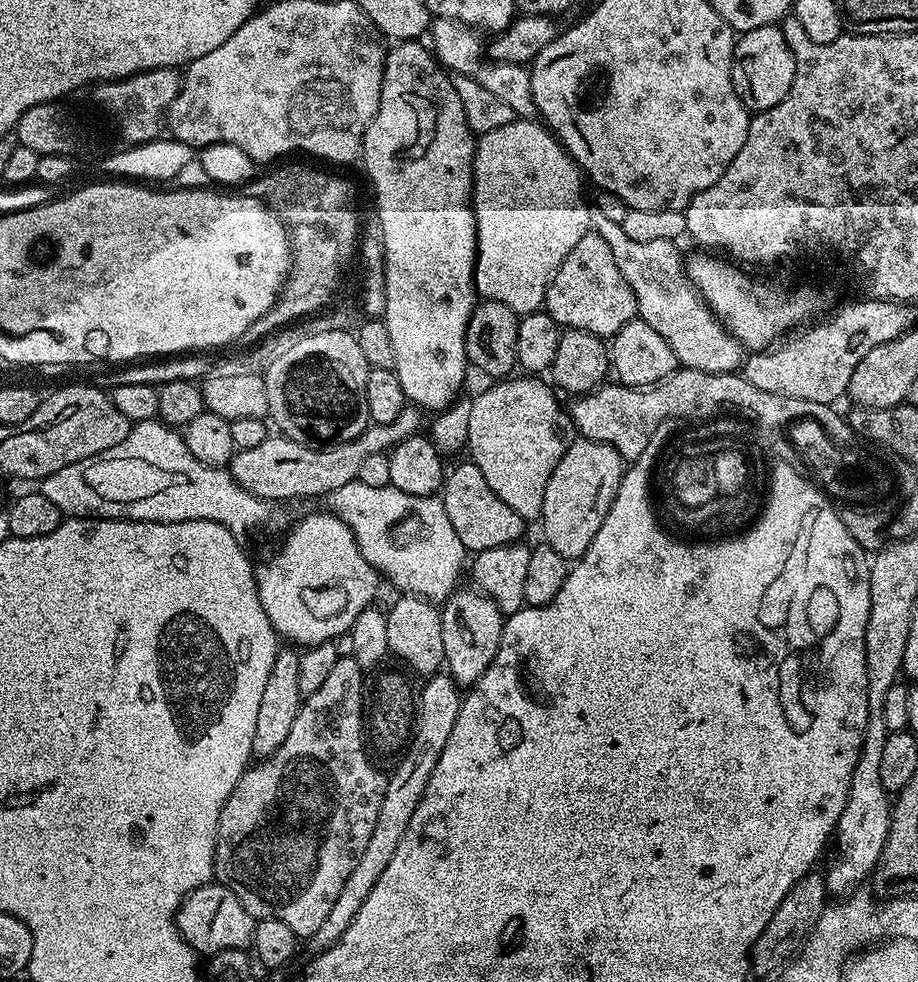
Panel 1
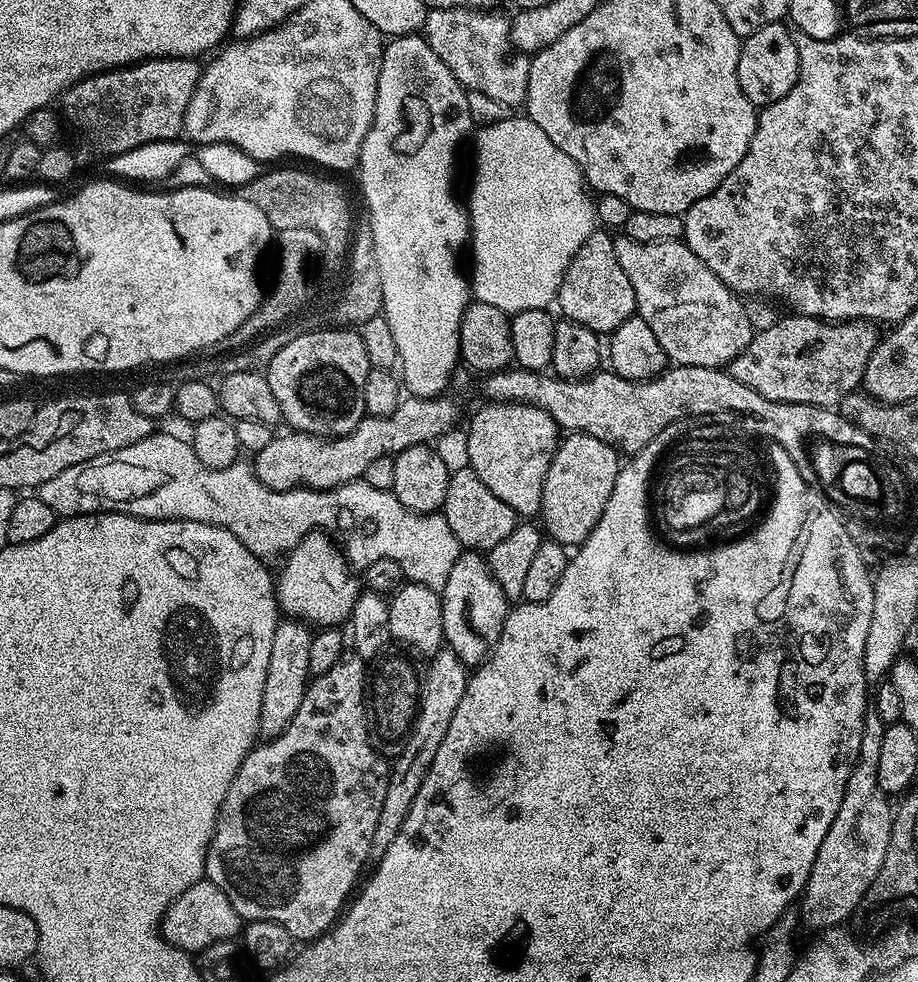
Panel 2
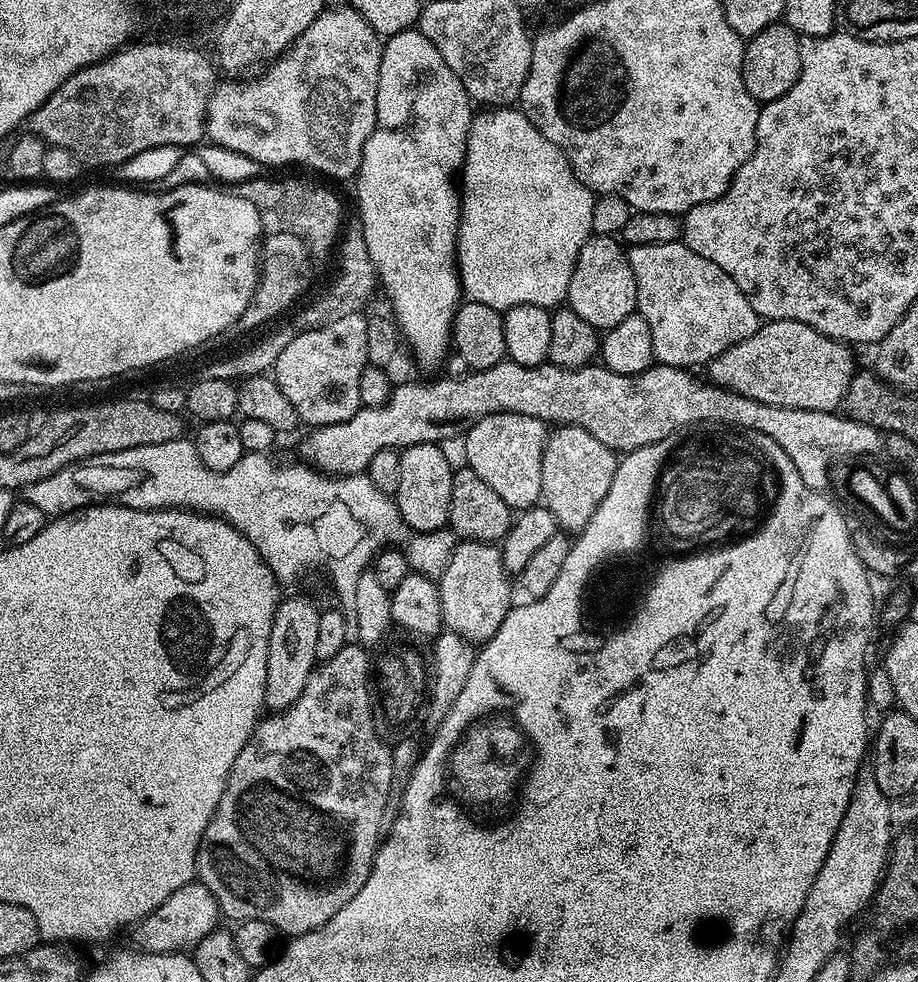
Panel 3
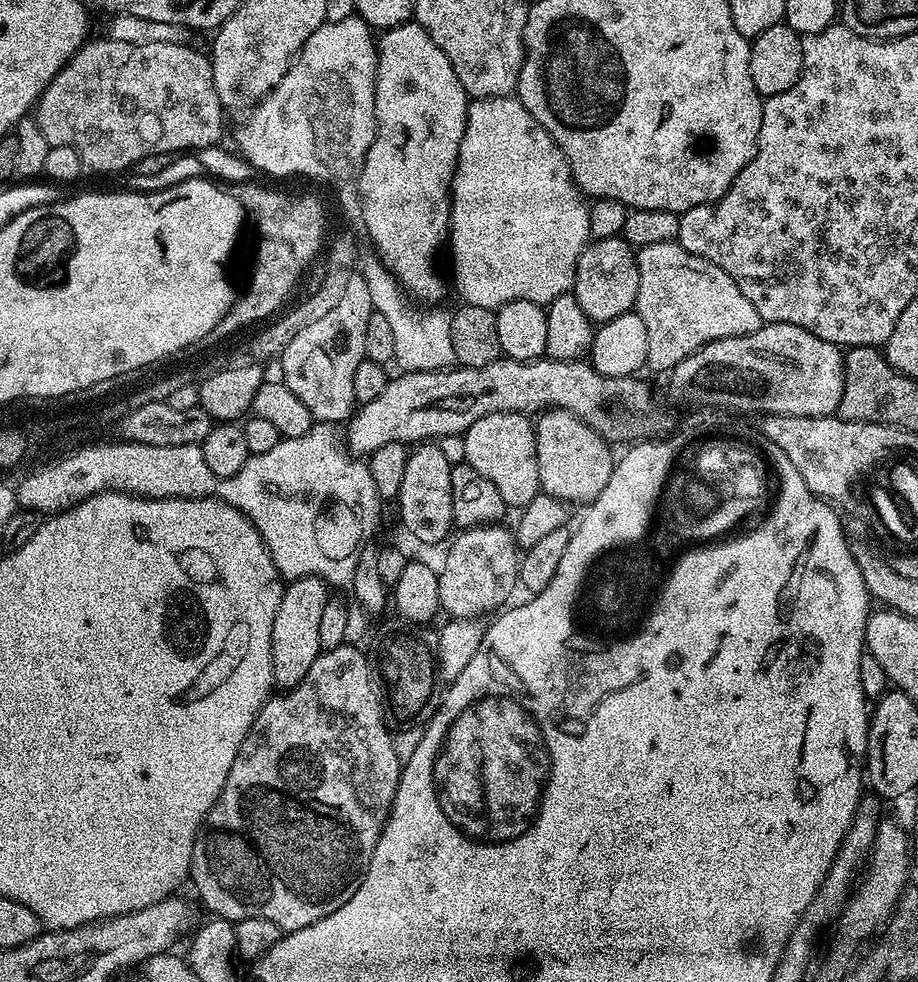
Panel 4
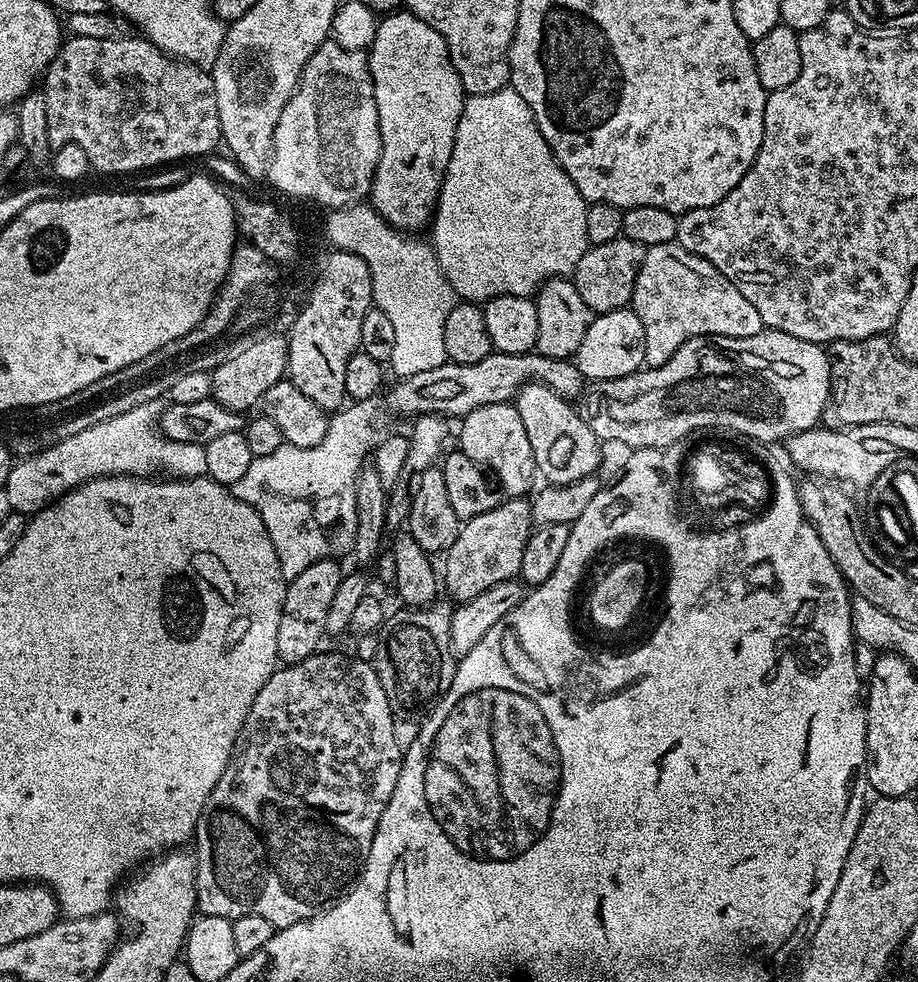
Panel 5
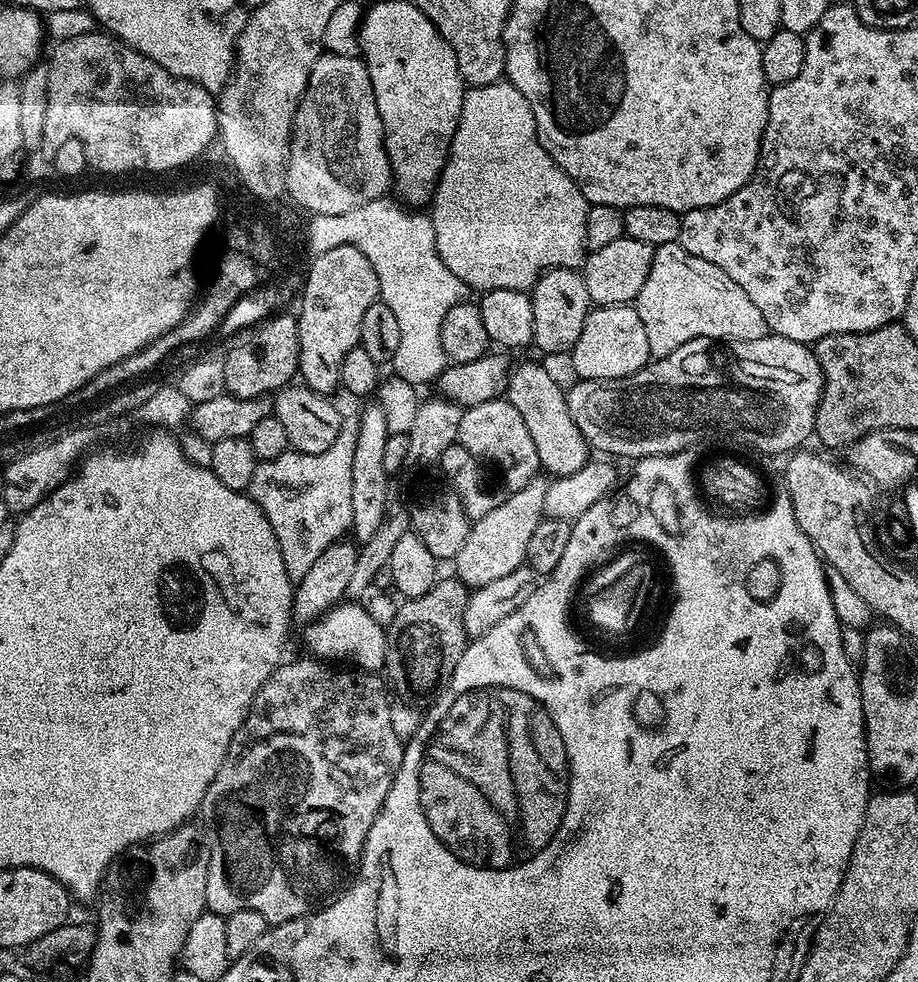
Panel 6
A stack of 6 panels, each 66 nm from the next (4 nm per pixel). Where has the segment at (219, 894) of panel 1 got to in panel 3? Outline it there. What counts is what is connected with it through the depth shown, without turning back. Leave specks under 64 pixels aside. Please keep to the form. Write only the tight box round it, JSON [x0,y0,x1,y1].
[135,882,222,954]

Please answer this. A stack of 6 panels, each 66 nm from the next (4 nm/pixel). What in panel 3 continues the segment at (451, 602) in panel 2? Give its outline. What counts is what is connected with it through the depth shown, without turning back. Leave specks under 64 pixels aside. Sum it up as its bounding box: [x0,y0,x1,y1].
[438,540,514,646]

